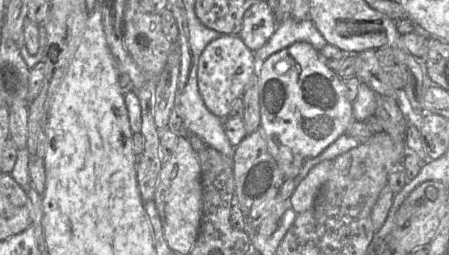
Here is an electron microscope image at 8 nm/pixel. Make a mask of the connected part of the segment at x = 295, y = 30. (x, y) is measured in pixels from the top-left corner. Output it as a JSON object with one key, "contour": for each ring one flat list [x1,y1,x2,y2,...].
{"contour":[[287,17,278,23,272,36,260,49,254,51,254,54,257,61,263,62,273,53,295,42,307,42,317,51,320,51,327,43,310,18,299,20]]}

